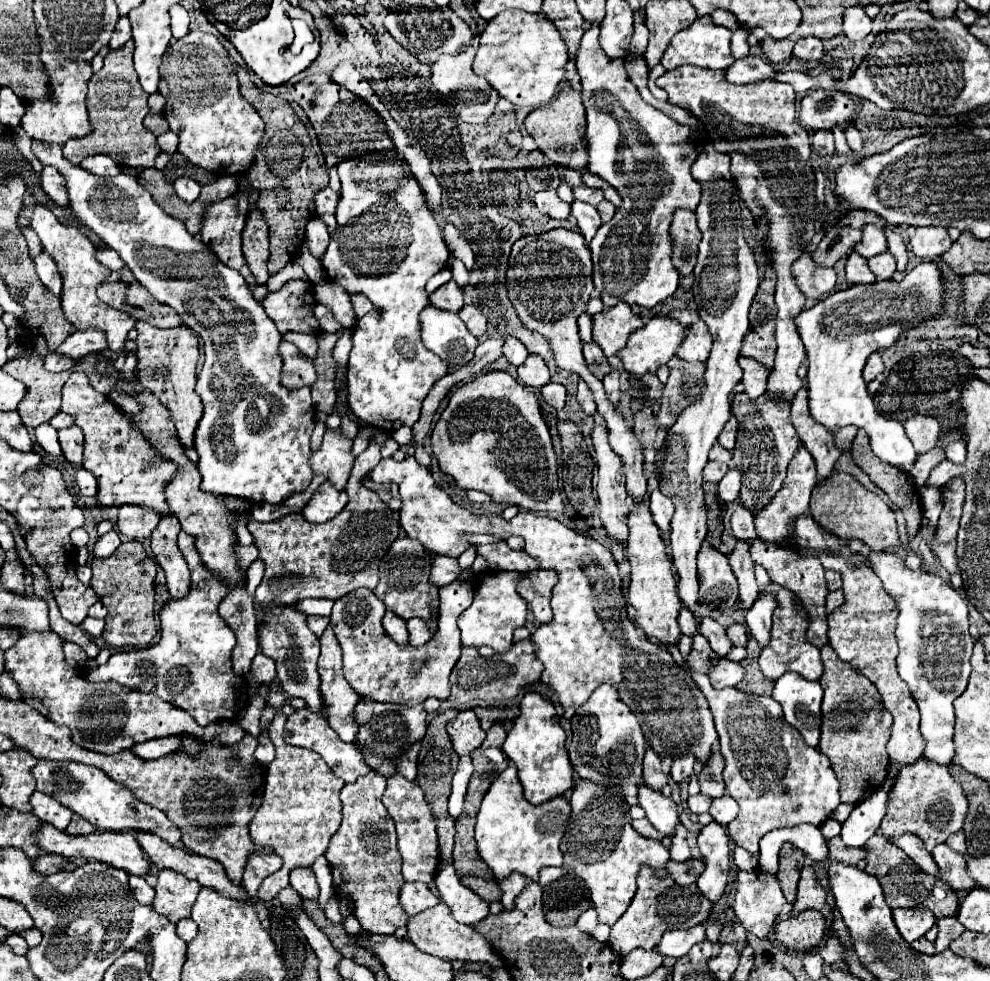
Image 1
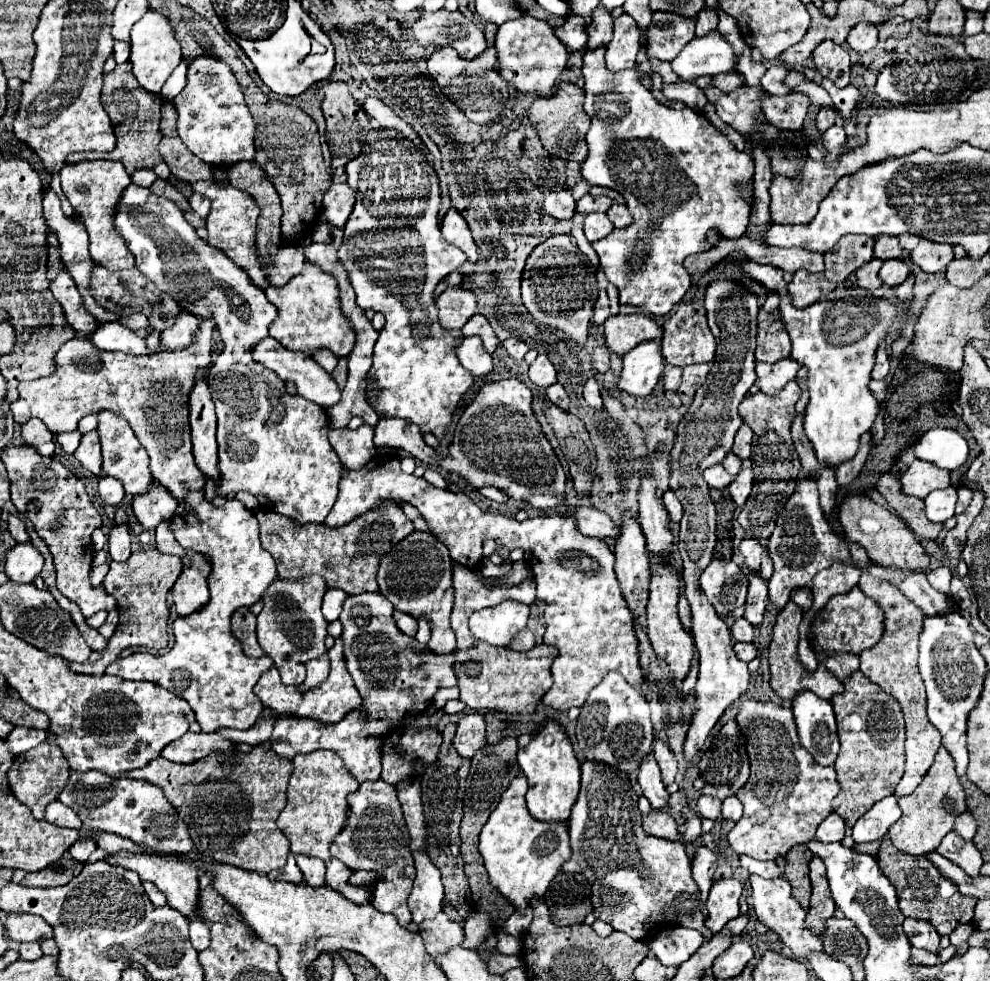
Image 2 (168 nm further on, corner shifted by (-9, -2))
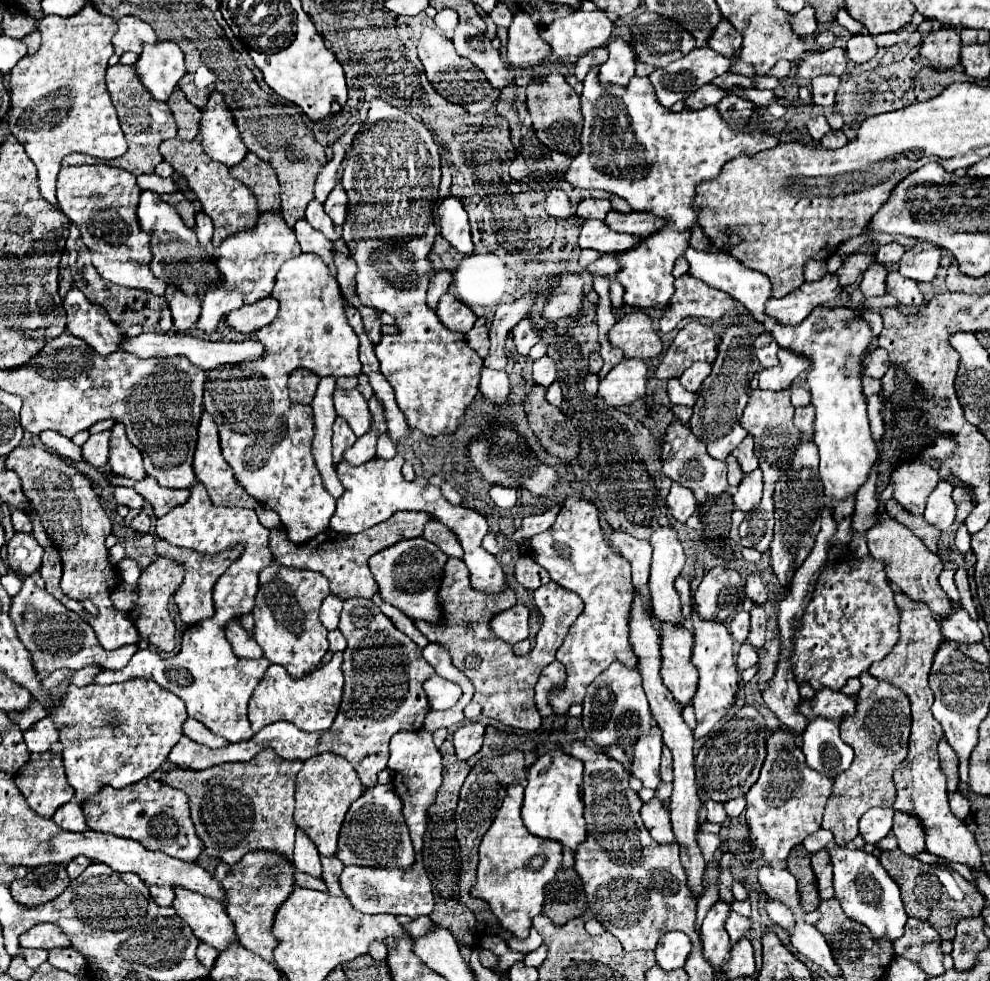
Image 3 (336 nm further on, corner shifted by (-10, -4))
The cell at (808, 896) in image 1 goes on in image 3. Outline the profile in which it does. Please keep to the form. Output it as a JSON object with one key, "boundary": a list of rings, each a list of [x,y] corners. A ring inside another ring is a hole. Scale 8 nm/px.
{"boundary":[[[822,849],[818,853],[812,855],[812,869],[818,881],[818,893],[820,893],[820,901],[830,901],[834,897],[834,889],[832,889],[832,865],[828,859],[828,851]]]}

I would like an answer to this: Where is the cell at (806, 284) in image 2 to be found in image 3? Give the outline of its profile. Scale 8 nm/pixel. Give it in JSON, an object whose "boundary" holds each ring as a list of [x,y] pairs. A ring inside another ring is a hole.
{"boundary":[[[826,273],[820,281],[804,283],[782,299],[770,299],[766,303],[766,313],[784,325],[798,325],[810,315],[814,307],[832,301],[840,291],[842,287],[838,277],[834,273]]]}

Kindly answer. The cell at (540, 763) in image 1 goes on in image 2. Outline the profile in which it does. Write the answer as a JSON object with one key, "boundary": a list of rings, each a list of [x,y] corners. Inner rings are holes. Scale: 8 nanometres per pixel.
{"boundary":[[[547,721],[543,731],[539,731],[533,737],[533,741],[517,753],[517,761],[523,775],[529,781],[529,791],[525,799],[527,799],[527,809],[531,817],[545,823],[549,821],[565,823],[569,819],[569,811],[579,793],[581,771],[579,771],[579,761],[563,729],[555,721]]]}

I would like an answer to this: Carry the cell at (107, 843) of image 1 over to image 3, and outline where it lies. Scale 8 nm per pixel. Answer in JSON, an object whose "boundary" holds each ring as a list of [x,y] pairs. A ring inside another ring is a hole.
{"boundary":[[[174,887],[174,895],[172,907],[176,909],[176,915],[192,927],[200,941],[216,947],[218,951],[226,949],[230,941],[236,941],[232,919],[226,915],[220,901],[182,887]]]}

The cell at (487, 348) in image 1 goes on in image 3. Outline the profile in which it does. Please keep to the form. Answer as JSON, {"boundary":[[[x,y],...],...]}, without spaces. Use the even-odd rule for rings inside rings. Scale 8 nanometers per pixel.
{"boundary":[[[528,317],[522,319],[522,321],[510,331],[510,337],[512,337],[514,345],[516,345],[516,351],[518,351],[522,357],[528,357],[530,349],[540,341],[540,337],[538,337],[538,333],[536,333],[536,329],[534,329],[534,325],[532,325],[532,321],[530,321]]]}

